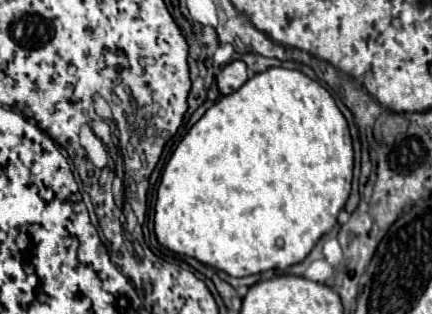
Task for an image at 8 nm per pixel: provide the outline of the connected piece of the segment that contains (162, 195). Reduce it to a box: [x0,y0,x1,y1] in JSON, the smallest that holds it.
[154,68,354,276]

